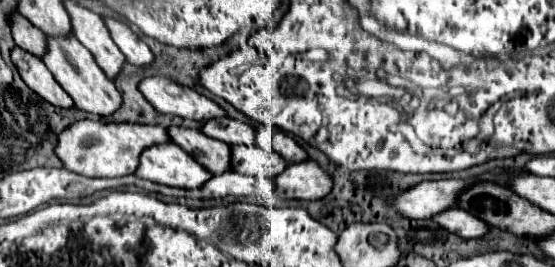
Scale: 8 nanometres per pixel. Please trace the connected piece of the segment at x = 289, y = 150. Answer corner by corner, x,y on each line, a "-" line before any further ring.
274,131
272,147
286,163
298,163
302,159
308,159
306,151
290,135
286,135
284,131

